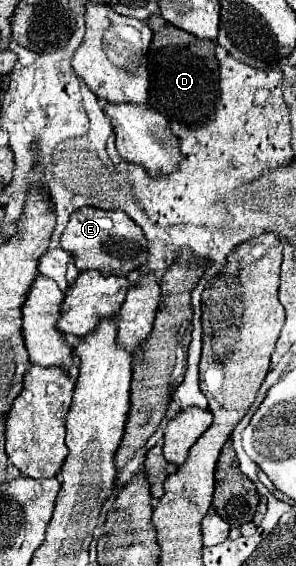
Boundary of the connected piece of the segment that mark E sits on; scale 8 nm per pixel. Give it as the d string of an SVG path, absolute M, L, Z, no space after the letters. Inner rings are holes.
M94 207L76 209L60 237L60 247L74 257L74 265L80 271L96 269L102 275L126 275L146 263L146 239L138 225L130 221L122 211L104 211Z

